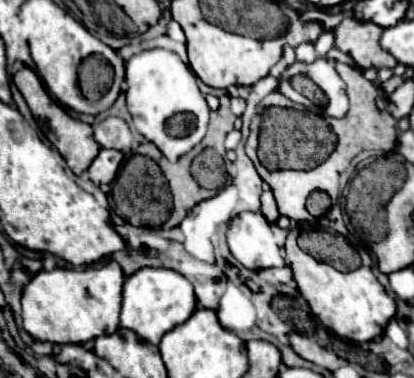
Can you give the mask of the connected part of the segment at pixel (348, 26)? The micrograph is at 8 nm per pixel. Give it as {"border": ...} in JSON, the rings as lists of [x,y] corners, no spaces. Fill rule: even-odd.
{"border":[[[345,16],[333,32],[335,32],[335,46],[341,52],[349,54],[355,60],[357,68],[361,70],[395,68],[397,62],[379,44],[383,32],[381,26],[357,20],[353,16]]]}

